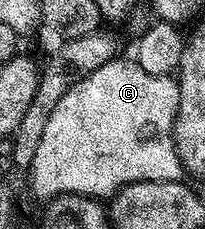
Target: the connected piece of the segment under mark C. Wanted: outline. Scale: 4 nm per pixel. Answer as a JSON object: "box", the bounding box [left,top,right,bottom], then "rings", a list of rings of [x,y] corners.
{"box":[29,59,181,198],"rings":[[[123,59],[110,60],[101,66],[101,70],[93,70],[93,74],[81,78],[81,82],[74,84],[55,103],[29,169],[31,188],[37,195],[46,198],[68,194],[111,198],[118,189],[133,182],[180,179],[181,165],[174,134],[179,85],[171,76],[150,76],[134,59]]]}

